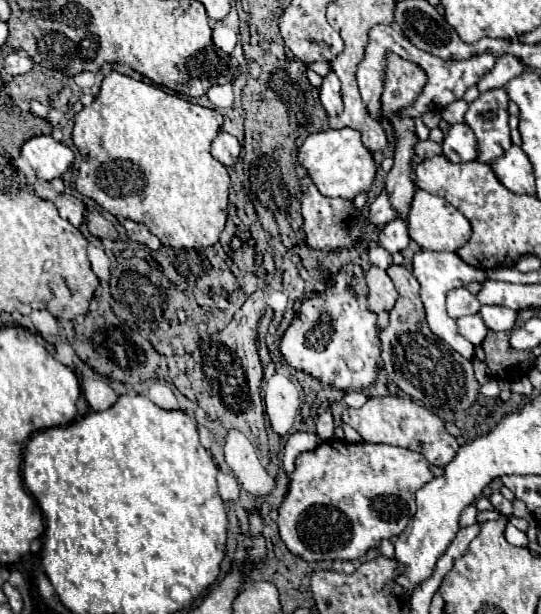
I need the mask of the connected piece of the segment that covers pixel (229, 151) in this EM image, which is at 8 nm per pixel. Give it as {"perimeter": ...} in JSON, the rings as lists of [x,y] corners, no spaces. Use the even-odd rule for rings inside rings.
{"perimeter":[[[223,131],[215,137],[215,141],[211,145],[211,155],[219,163],[223,163],[225,167],[233,167],[237,163],[237,159],[239,159],[239,153],[241,153],[239,141],[233,135],[223,133]]]}

